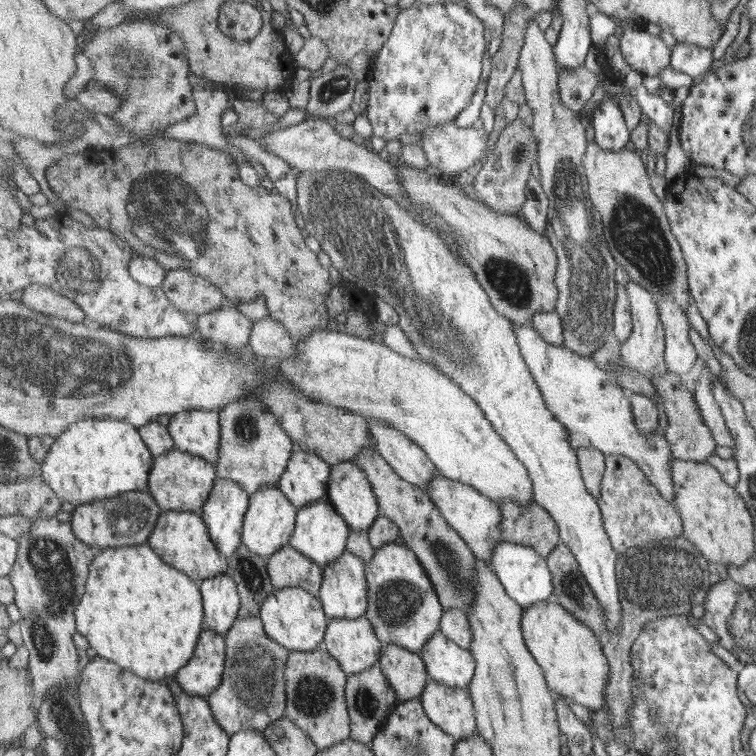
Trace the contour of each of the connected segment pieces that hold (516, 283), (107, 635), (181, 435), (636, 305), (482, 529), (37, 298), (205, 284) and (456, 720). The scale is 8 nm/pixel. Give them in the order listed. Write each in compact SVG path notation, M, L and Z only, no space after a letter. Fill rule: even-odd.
M388 157L399 174L400 184L419 210L429 210L441 216L453 230L453 238L462 246L462 258L474 270L479 283L490 296L495 308L519 326L533 321L539 312L553 312L559 300L559 288L555 284L558 253L553 250L547 236L535 231L523 214L500 213L468 196L468 189L456 183L444 183L438 173L420 170L405 161Z
M125 545L98 550L90 566L87 592L77 608L78 632L83 634L99 656L119 664L120 668L151 681L166 681L177 676L195 656L204 632L204 601L200 582L179 569L171 568L151 545Z
M183 411L170 417L168 430L173 436L176 448L211 461L215 468L219 464L219 447L221 447L222 424L219 411Z
M631 280L626 284L631 300L631 310L634 318L634 328L631 336L621 344L621 367L629 367L639 371L647 378L657 377L669 373L669 366L665 360L666 352L666 332L663 321L659 316L659 306L657 299L646 288Z
M440 473L427 486L427 493L431 495L447 522L464 537L466 544L471 547L479 560L483 560L493 569L493 552L501 542L504 542L501 535L503 511L501 511L500 503L479 492L475 486L449 480L447 476Z
M31 284L23 291L21 302L31 305L31 308L43 314L69 320L73 323L87 321L87 316L75 301L54 292L50 287L41 284Z
M189 269L169 270L162 287L175 306L197 316L223 307L229 300L217 284Z
M430 679L420 696L427 716L457 740L478 730L474 700L469 689L449 687Z

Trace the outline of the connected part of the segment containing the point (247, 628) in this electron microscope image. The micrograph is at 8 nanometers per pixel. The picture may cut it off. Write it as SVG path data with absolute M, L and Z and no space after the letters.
M260 616L238 619L224 640L227 646L226 668L219 688L207 699L215 720L233 737L249 729L264 731L286 712L286 665L292 651L267 635Z

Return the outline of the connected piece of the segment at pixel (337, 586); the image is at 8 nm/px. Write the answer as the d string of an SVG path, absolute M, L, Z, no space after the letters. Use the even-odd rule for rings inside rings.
M346 550L339 559L324 567L324 579L318 598L329 619L359 619L366 616L370 608L366 563L357 553Z

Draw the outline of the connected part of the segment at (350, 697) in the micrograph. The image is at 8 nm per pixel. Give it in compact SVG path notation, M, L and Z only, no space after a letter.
M377 663L364 672L348 674L346 701L351 719L351 738L358 742L371 744L379 729L388 719L394 708L398 705L399 696L387 681L386 674L382 672L381 664Z

